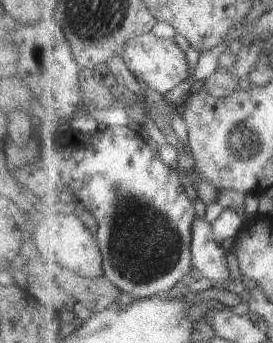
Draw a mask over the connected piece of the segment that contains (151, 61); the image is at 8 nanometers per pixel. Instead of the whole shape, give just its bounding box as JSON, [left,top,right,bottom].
[122,32,191,94]

